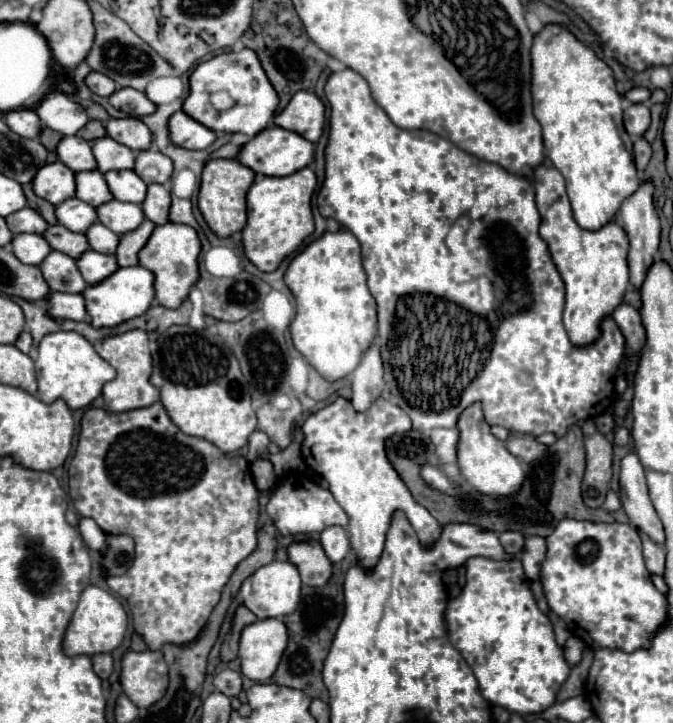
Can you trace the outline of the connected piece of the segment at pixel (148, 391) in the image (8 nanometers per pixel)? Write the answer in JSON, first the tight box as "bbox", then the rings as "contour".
{"bbox":[99,329,159,413],"contour":[[[133,329],[133,331],[127,331],[123,335],[107,337],[103,341],[99,355],[117,371],[117,377],[103,385],[103,399],[105,399],[105,407],[109,411],[123,413],[123,411],[131,411],[131,409],[149,407],[155,401],[159,401],[159,391],[149,383],[151,353],[149,353],[149,339],[147,339],[145,331]]]}

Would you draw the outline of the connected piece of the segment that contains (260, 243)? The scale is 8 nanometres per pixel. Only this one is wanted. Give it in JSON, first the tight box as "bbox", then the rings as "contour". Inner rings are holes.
{"bbox":[243,167,317,271],"contour":[[[305,167],[287,177],[257,179],[247,193],[247,225],[243,229],[243,251],[259,271],[275,271],[285,257],[301,247],[315,231],[311,197],[317,187],[315,173]]]}

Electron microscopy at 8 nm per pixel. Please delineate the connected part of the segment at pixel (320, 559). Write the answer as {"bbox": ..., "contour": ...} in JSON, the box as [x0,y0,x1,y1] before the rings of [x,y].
{"bbox":[289,541,331,587],"contour":[[[319,541],[291,543],[289,545],[289,561],[293,565],[297,565],[303,585],[321,587],[331,577],[331,561],[327,559]]]}

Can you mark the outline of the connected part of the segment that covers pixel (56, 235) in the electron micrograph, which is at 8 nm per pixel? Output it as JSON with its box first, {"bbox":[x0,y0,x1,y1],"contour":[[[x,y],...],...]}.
{"bbox":[43,225,89,259],"contour":[[[53,225],[49,227],[43,237],[49,241],[49,245],[55,251],[61,251],[73,259],[79,259],[87,249],[89,249],[89,241],[85,235],[81,233],[73,233],[63,225]]]}

